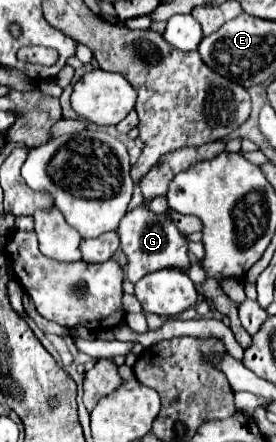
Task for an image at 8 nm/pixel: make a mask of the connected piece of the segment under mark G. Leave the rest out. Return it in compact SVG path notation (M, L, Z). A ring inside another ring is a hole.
M147 204L129 210L119 222L117 234L121 240L121 250L127 256L127 280L131 280L133 284L141 280L145 274L155 272L159 268L181 268L181 270L189 268L187 258L189 240L165 214L151 212Z

